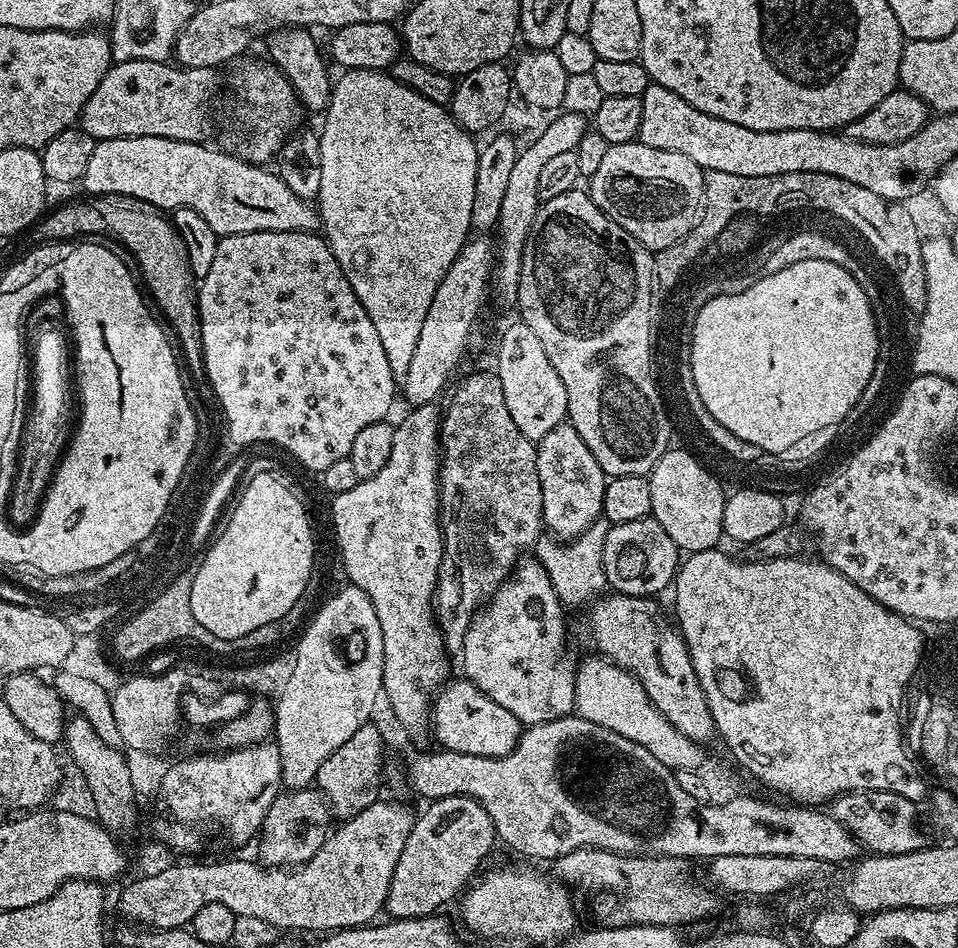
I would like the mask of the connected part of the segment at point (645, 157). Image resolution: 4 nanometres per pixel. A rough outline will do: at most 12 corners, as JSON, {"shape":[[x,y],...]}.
{"shape":[[609,146],[594,203],[655,254],[693,226],[703,168]]}

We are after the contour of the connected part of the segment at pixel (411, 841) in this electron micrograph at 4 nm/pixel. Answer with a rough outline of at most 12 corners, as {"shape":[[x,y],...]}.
{"shape":[[474,798],[417,815],[386,912],[439,913],[498,844]]}

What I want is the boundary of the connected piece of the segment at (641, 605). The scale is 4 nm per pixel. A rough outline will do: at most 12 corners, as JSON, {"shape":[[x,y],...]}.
{"shape":[[605,595],[595,651],[697,744],[717,735],[684,636],[646,596]]}

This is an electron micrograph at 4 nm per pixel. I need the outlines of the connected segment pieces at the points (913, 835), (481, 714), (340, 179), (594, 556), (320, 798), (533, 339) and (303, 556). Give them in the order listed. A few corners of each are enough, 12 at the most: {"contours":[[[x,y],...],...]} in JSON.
{"contours":[[[846,792],[832,817],[877,856],[925,847],[917,805]],[[466,678],[434,697],[441,749],[502,758],[522,725]],[[341,71],[318,211],[406,378],[473,231],[480,148],[387,71]],[[599,518],[576,539],[536,541],[540,561],[566,606],[605,595]],[[312,786],[281,791],[255,855],[297,868],[318,854],[334,813]],[[523,322],[494,371],[510,418],[539,442],[565,423],[566,386]],[[260,472],[208,545],[190,607],[242,638],[305,599],[303,502]]]}

